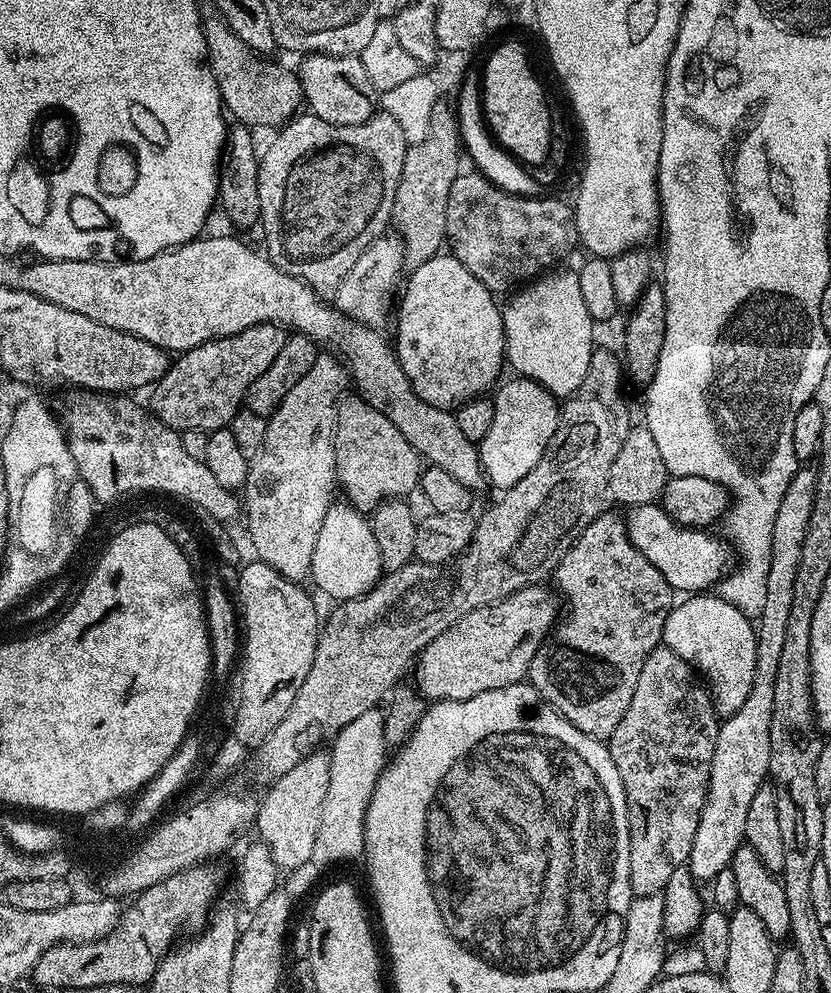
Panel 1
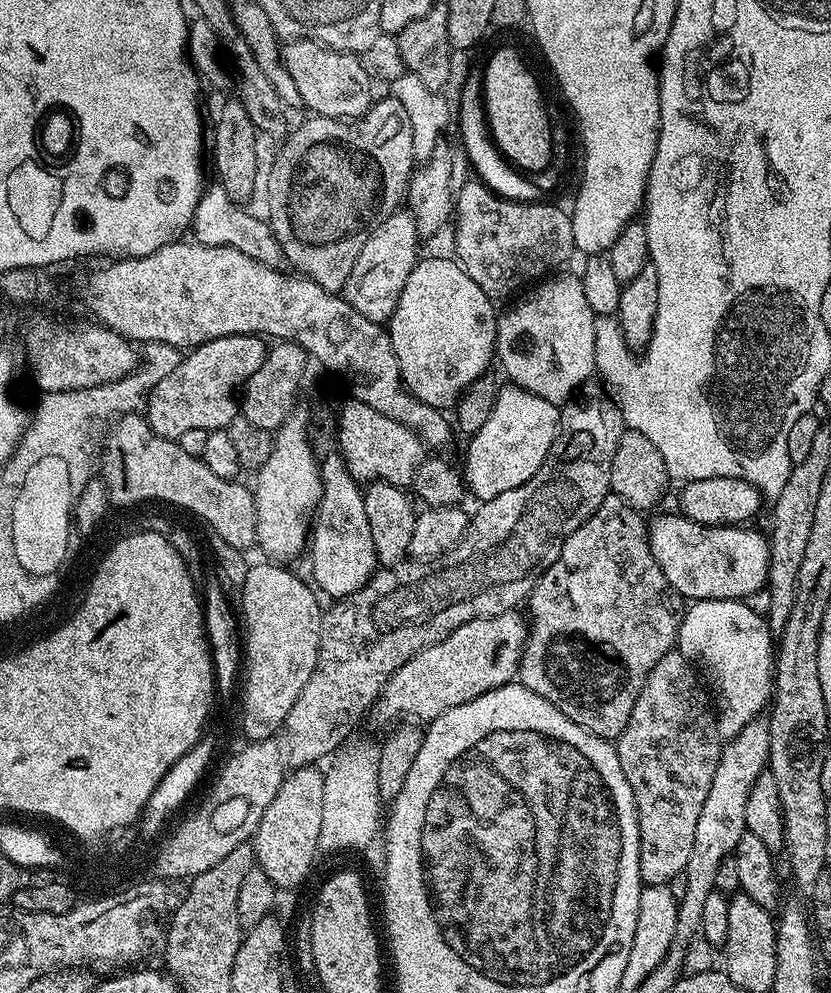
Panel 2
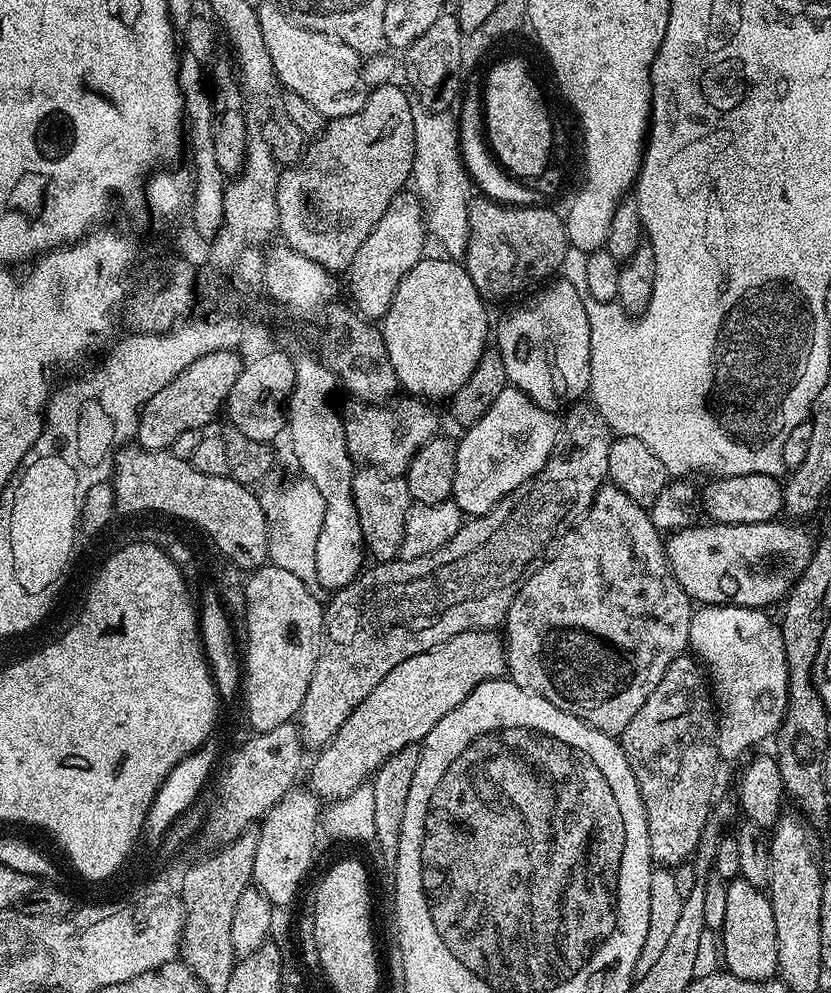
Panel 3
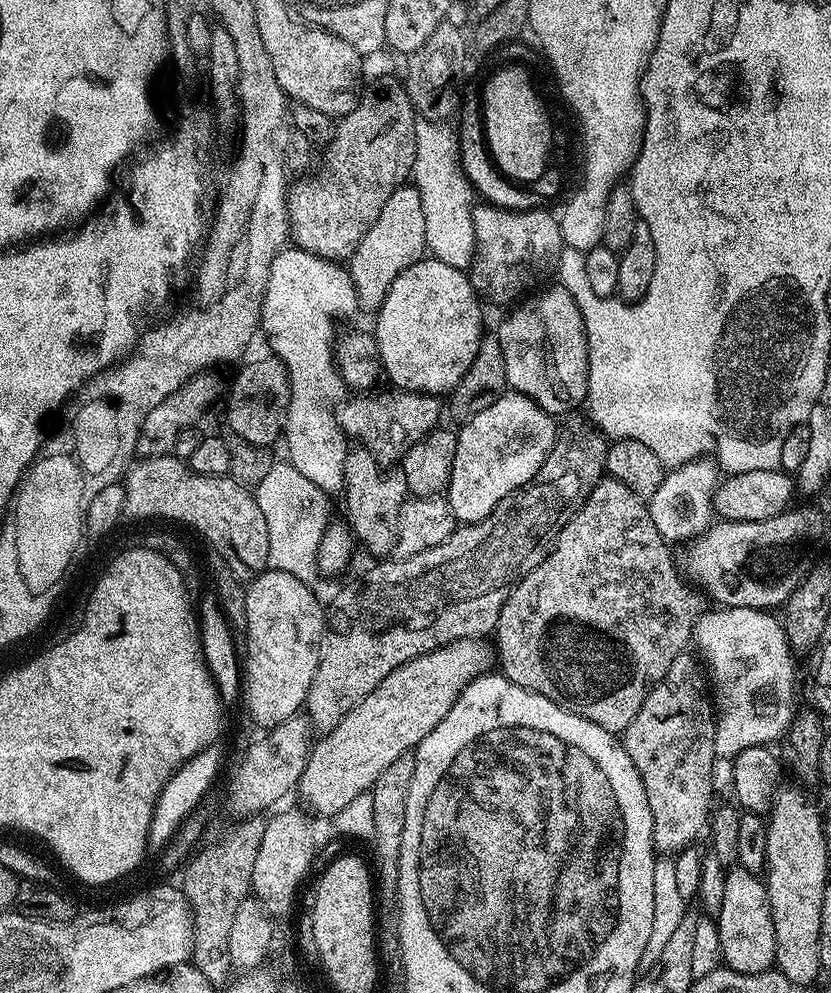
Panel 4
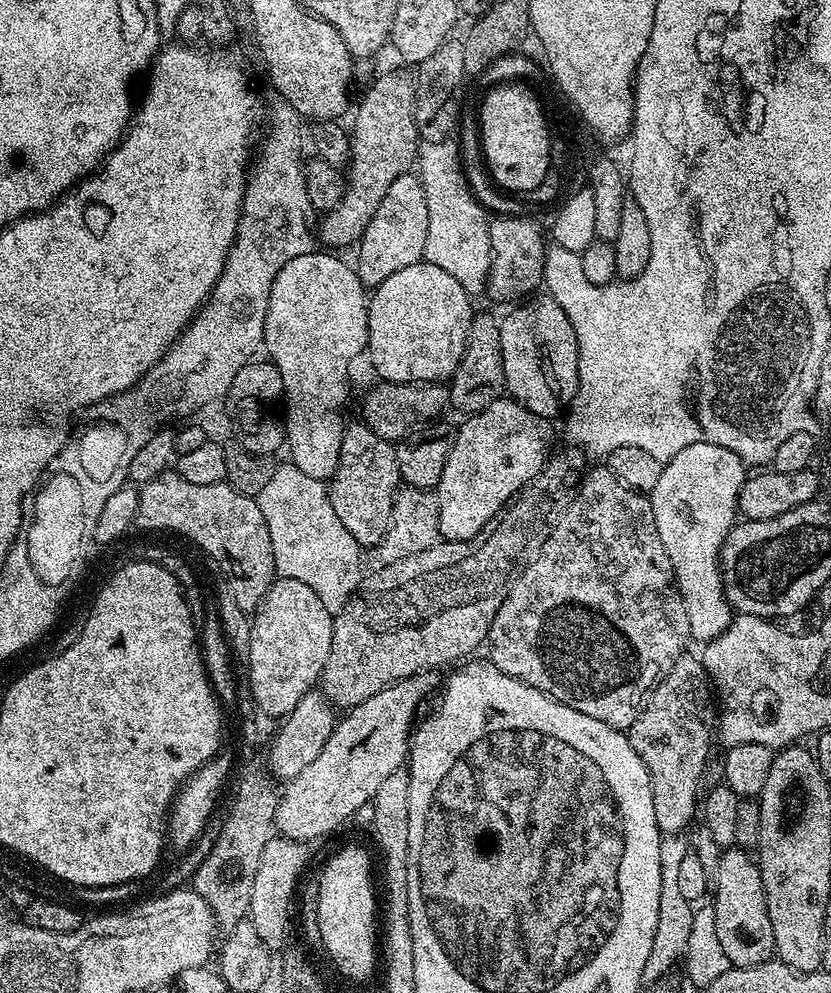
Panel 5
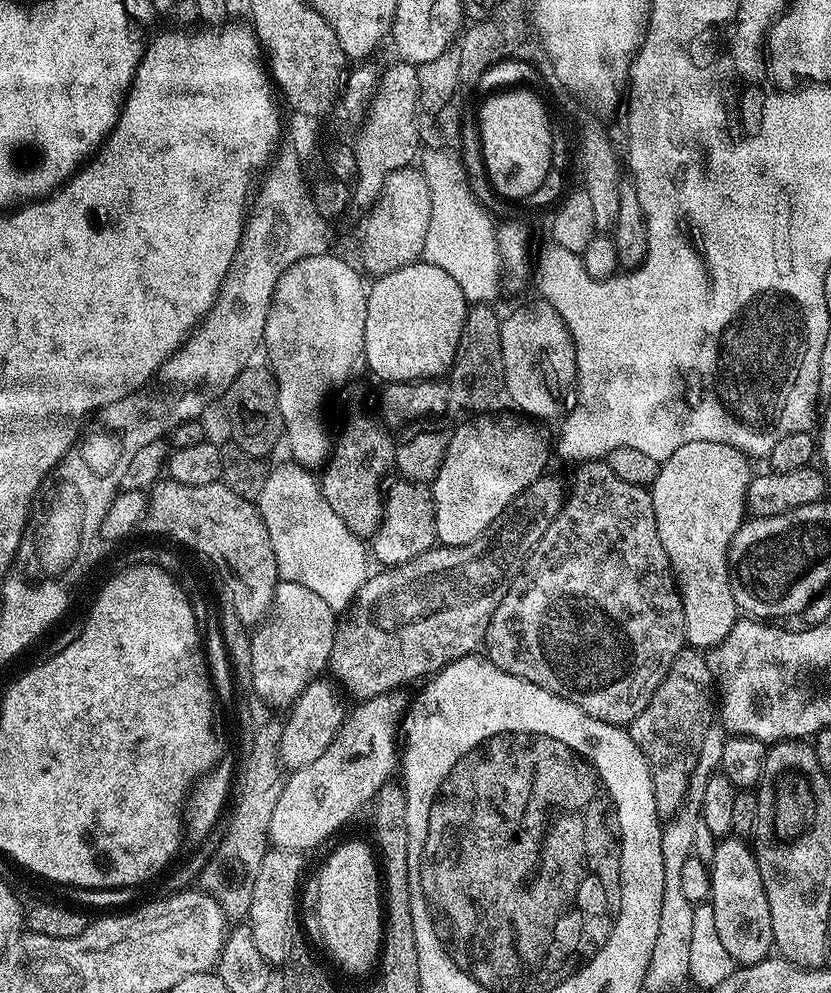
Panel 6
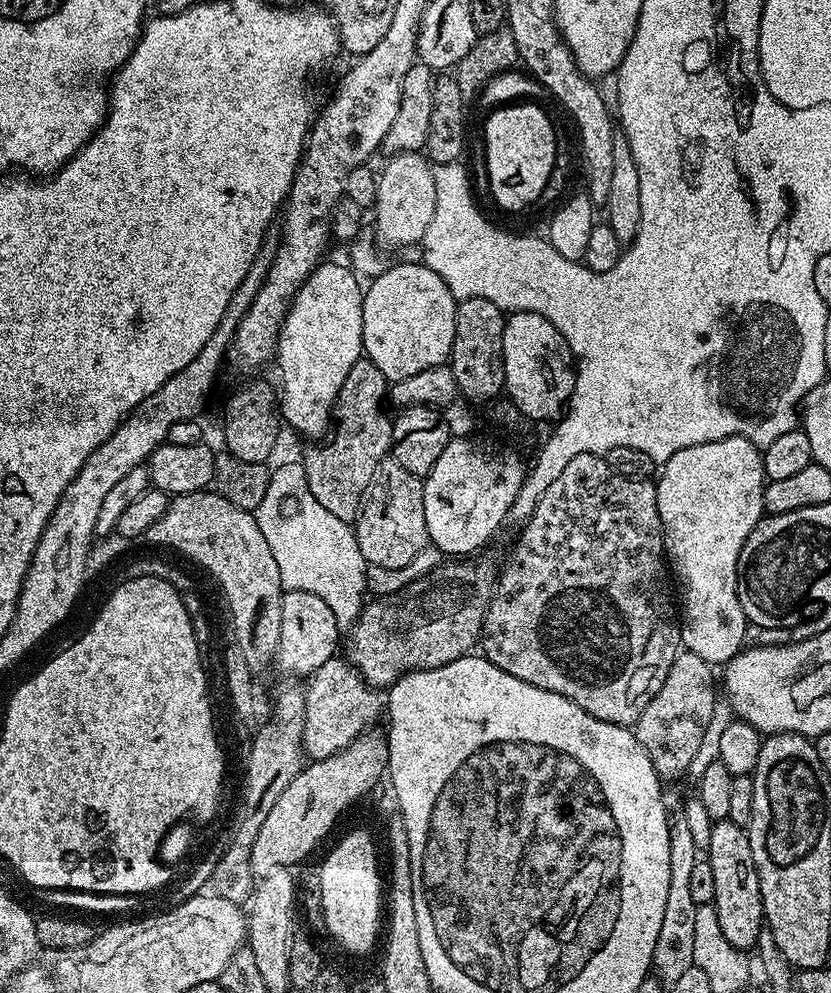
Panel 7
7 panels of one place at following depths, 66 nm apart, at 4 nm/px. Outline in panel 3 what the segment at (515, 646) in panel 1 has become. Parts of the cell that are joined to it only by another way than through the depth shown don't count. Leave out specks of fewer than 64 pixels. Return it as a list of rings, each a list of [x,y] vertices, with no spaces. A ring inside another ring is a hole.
[[[477,630],[475,632],[463,632],[454,634],[446,642],[426,650],[422,654],[414,654],[414,658],[406,658],[406,662],[398,662],[362,702],[358,702],[356,709],[342,722],[338,734],[330,743],[315,753],[316,761],[312,764],[312,784],[310,788],[321,801],[331,802],[340,800],[346,794],[354,791],[358,785],[365,783],[384,764],[390,754],[396,754],[402,746],[420,744],[462,702],[466,702],[468,695],[475,690],[479,684],[487,680],[503,677],[506,672],[506,661],[504,659],[504,638],[496,630]]]

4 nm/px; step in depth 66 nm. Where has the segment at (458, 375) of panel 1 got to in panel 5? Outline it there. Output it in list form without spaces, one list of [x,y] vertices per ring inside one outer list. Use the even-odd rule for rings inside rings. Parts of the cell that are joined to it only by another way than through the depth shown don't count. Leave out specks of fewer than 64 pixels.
[[[421,262],[390,274],[386,282],[379,284],[368,302],[368,356],[374,362],[374,370],[381,381],[390,384],[435,384],[447,381],[456,373],[462,362],[468,331],[472,325],[473,297],[454,278],[446,274],[442,266]]]

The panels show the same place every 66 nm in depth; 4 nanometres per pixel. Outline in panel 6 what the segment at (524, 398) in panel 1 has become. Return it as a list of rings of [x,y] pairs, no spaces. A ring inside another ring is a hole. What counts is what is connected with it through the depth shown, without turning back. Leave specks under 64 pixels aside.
[[[482,414],[473,417],[453,429],[446,456],[442,460],[438,474],[431,481],[432,502],[435,506],[435,532],[437,541],[443,546],[468,545],[476,541],[501,514],[520,496],[525,489],[534,484],[546,470],[546,460],[550,450],[543,438],[524,424],[504,424]]]

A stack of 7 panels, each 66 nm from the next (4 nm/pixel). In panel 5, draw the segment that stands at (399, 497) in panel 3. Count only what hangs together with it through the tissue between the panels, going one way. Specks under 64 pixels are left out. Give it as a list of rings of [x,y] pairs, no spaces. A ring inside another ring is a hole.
[[[363,422],[352,424],[349,428],[347,425],[340,437],[338,466],[326,485],[330,505],[334,508],[335,513],[338,514],[338,519],[342,522],[342,526],[353,535],[361,549],[375,549],[383,542],[386,530],[390,526],[392,503],[401,484],[395,447],[378,434],[374,434],[374,430],[370,430],[368,425]]]

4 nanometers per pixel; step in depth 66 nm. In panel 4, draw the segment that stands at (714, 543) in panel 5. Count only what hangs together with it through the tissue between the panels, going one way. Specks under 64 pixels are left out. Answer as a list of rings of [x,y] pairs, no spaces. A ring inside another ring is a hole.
[[[701,456],[671,469],[665,475],[657,492],[648,502],[650,518],[654,518],[658,534],[662,534],[669,542],[675,540],[692,542],[708,531],[716,512],[716,495],[720,483],[718,472],[720,473],[720,468],[715,459]]]

